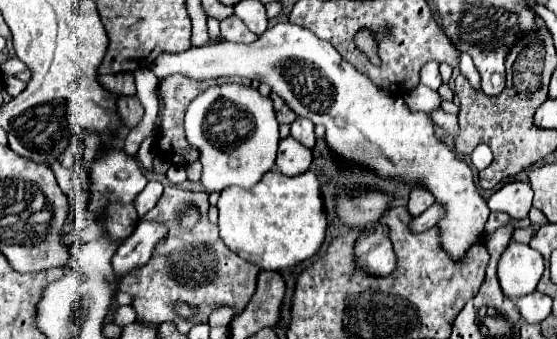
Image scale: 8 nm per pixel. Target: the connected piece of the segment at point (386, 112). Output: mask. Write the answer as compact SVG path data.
M276 23L250 45L216 41L174 55L162 53L152 63L150 69L158 79L166 79L170 75L186 75L188 79L198 79L198 81L218 79L218 77L242 77L270 85L270 89L278 93L298 117L308 117L312 123L324 125L326 129L324 138L328 139L328 147L342 159L368 165L378 173L382 173L384 177L402 177L404 181L414 181L428 187L434 193L436 201L446 207L446 215L438 221L440 243L452 259L462 259L466 249L484 237L484 223L490 215L490 209L476 191L470 167L462 163L444 143L438 141L432 119L424 113L412 113L406 107L404 99L392 97L390 93L378 89L374 83L370 83L368 77L364 77L350 63L346 63L330 43L318 39L310 29L302 29L292 23Z

